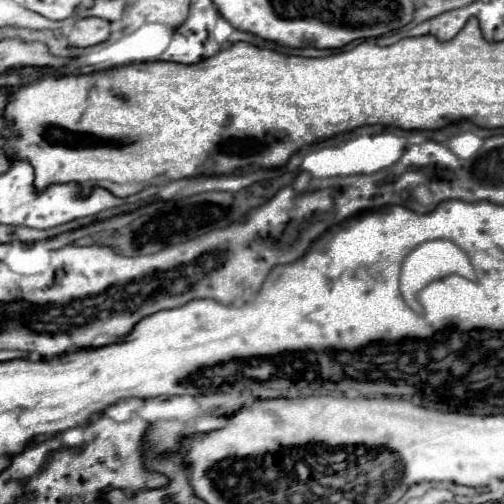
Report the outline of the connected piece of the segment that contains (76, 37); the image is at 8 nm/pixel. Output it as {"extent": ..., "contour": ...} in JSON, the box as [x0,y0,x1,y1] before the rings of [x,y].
{"extent":[67,17,109,47],"contour":[[[83,17],[77,19],[73,29],[69,31],[67,39],[71,47],[91,47],[97,43],[103,43],[109,39],[109,21],[99,19],[99,17]]]}

